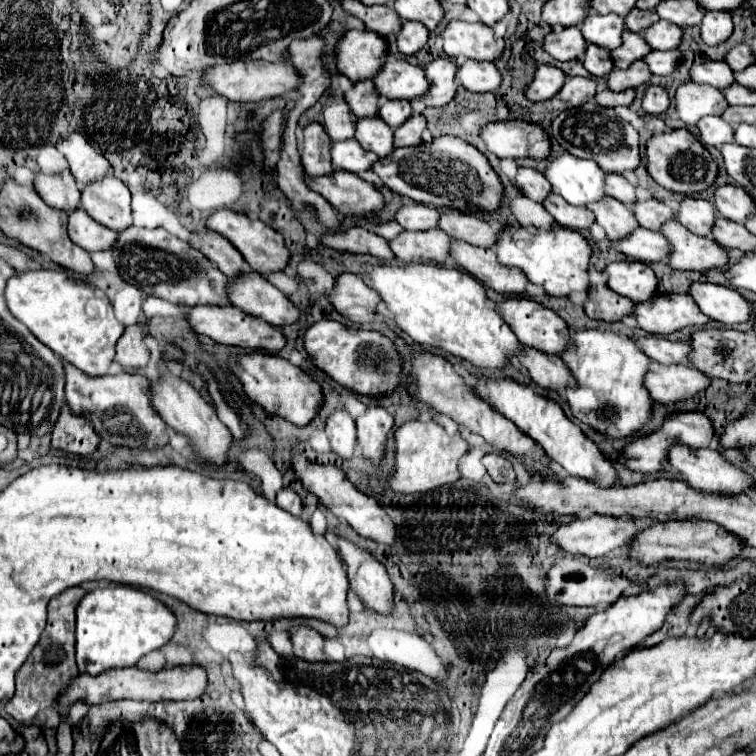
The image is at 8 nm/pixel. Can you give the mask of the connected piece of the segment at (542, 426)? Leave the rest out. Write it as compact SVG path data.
M482 377L482 379L478 379L476 391L498 413L502 413L504 417L514 421L520 429L524 429L526 435L530 435L536 443L540 443L544 447L544 451L548 453L548 457L552 461L556 461L558 465L562 465L566 475L580 477L580 479L586 479L586 481L592 481L596 485L604 485L604 487L620 485L616 469L608 461L608 457L602 455L602 451L580 431L580 427L576 423L572 423L564 415L560 405L556 405L552 399L540 397L530 387L524 387L524 385L520 385L520 383L512 381L512 379L488 379L488 377Z

